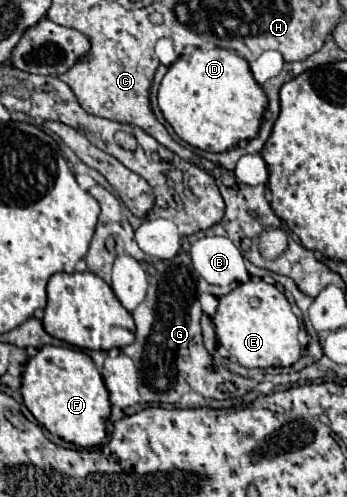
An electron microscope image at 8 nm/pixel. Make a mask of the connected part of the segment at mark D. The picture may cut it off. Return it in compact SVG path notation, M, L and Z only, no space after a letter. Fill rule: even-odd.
M192 49L190 53L184 53L178 57L176 63L172 63L160 83L158 89L158 105L162 109L164 119L172 125L176 135L186 141L188 145L204 151L226 151L240 141L250 141L258 135L262 113L268 105L266 93L262 87L250 77L248 61L236 55L230 49Z

